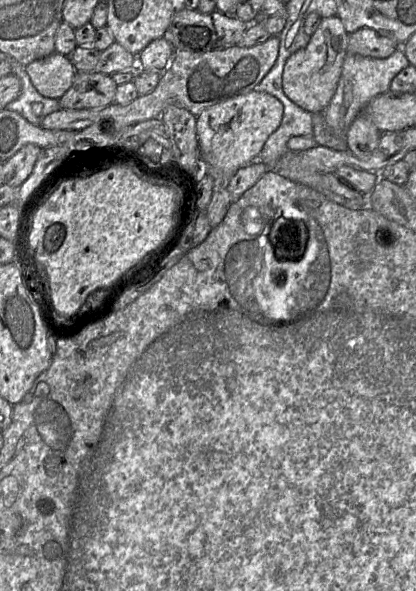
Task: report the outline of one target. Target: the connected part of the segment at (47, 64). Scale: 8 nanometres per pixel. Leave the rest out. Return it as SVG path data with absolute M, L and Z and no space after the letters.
M57 52L25 68L36 90L46 98L57 100L71 87L77 72L70 57Z

